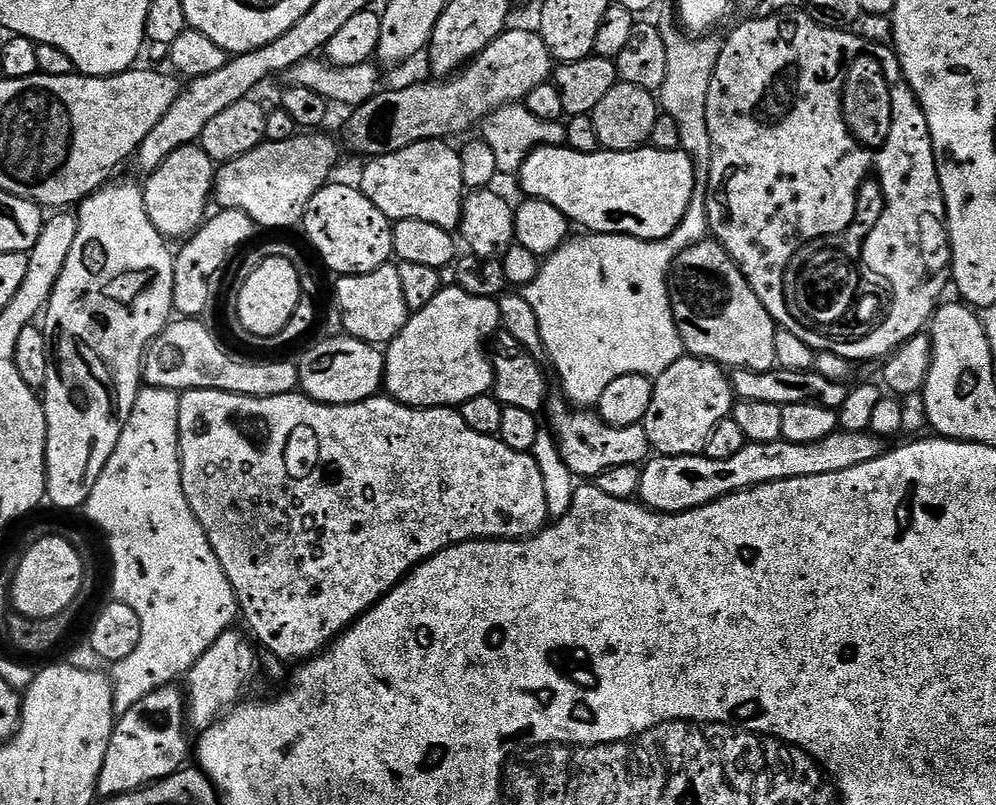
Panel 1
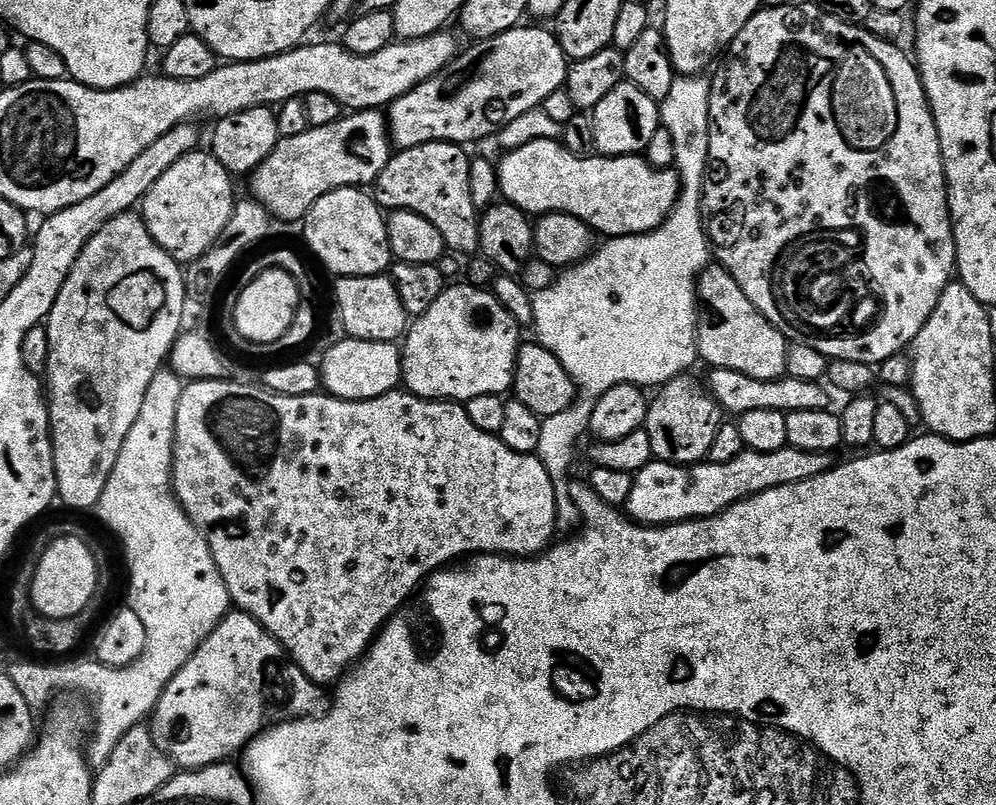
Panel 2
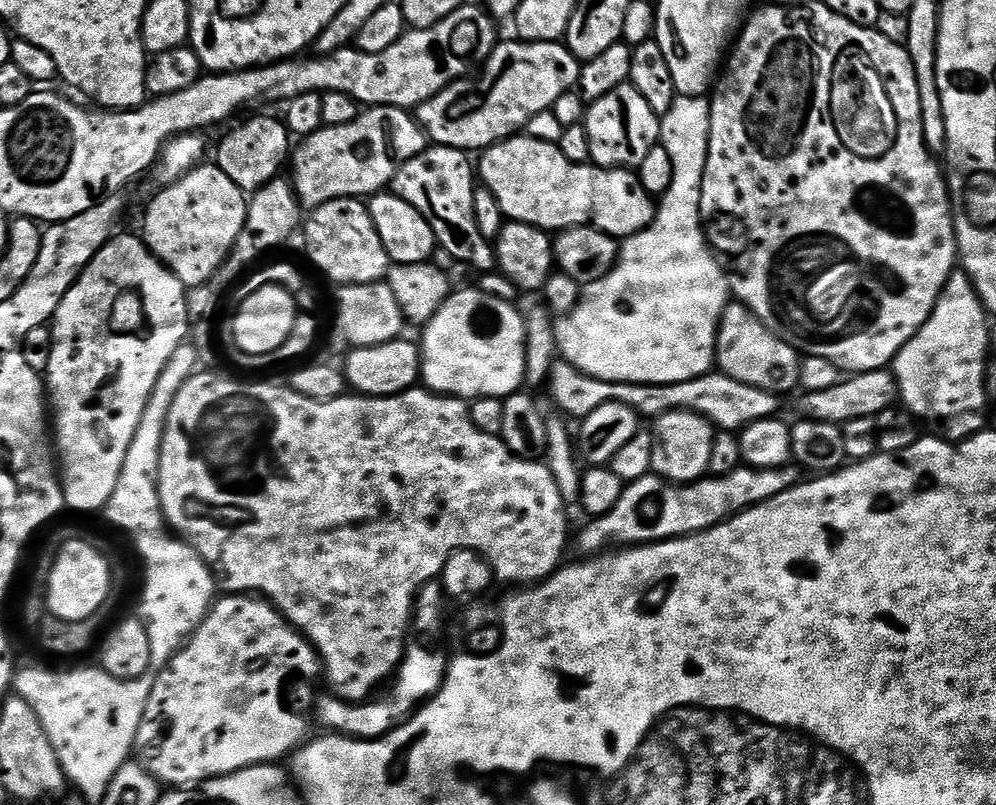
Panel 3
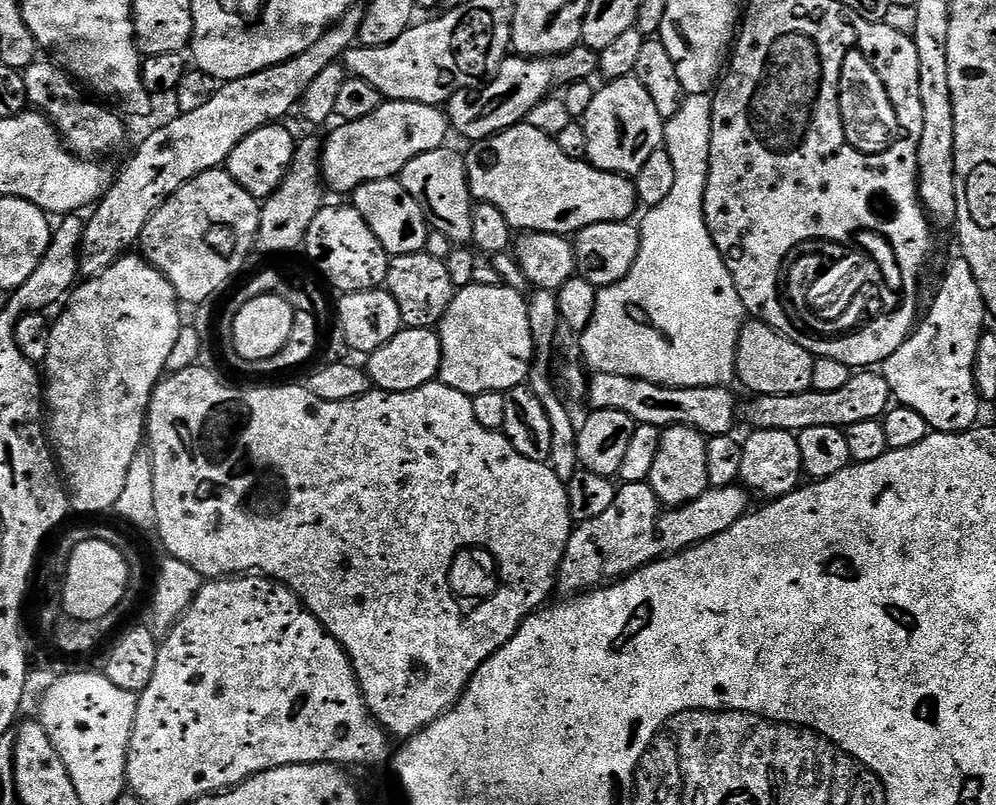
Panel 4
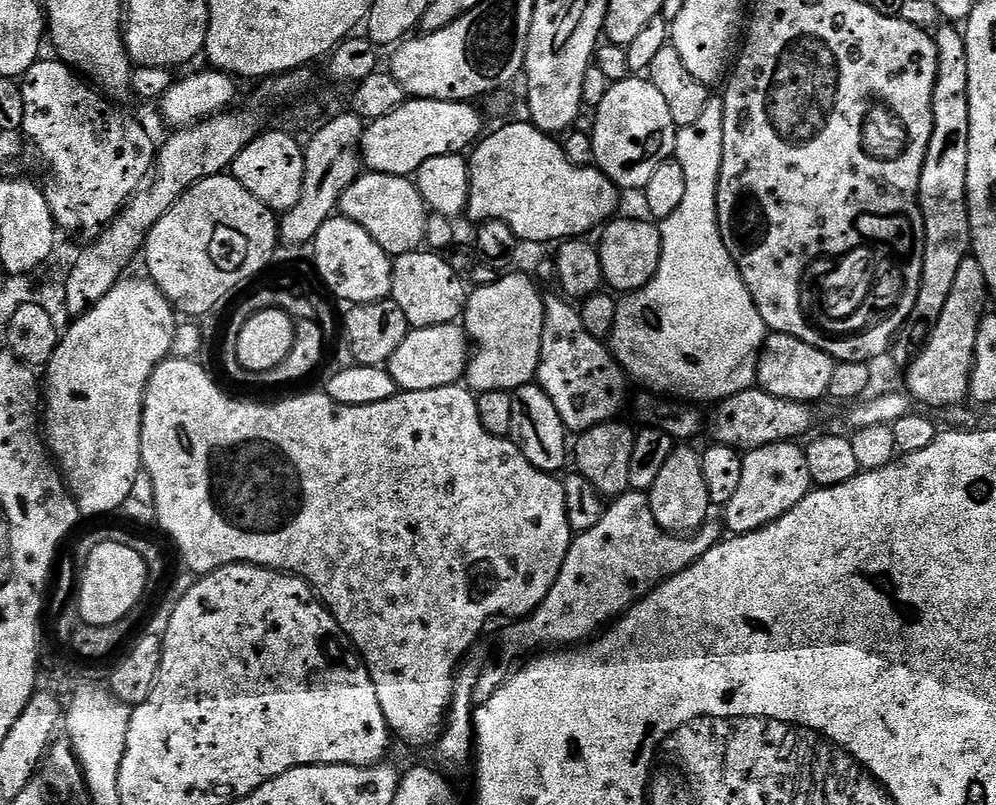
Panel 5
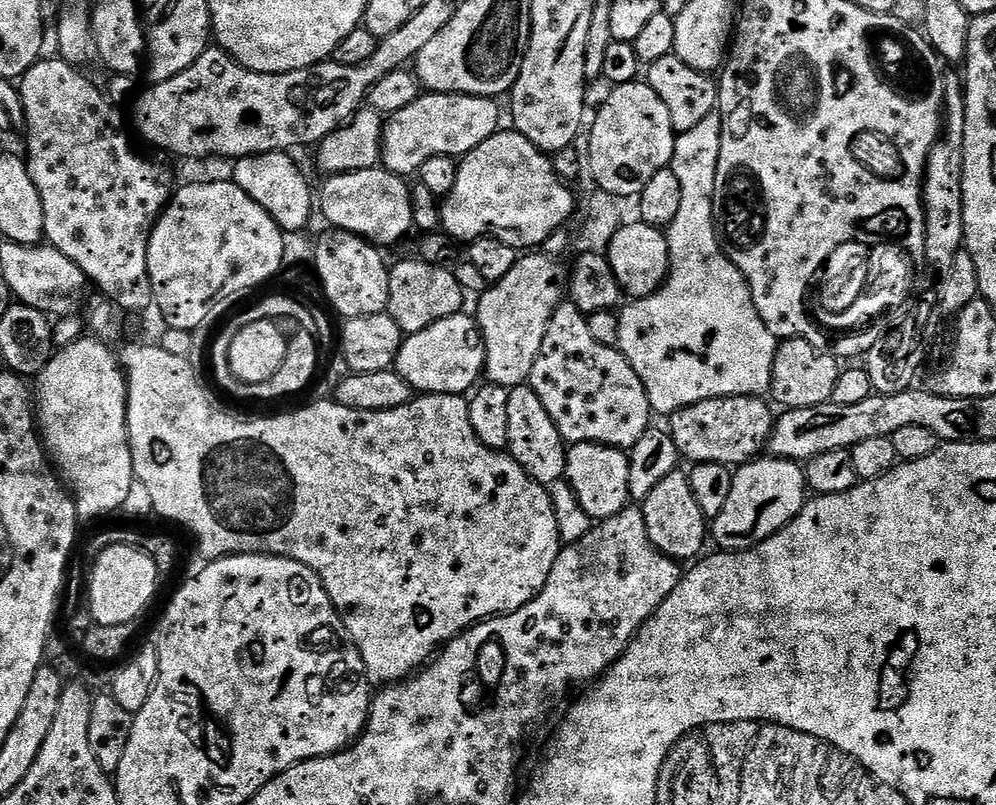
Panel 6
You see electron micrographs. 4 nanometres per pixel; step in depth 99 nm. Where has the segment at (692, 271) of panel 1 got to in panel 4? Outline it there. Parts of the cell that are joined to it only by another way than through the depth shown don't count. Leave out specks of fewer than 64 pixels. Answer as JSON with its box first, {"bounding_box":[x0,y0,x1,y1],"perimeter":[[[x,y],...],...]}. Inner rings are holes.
{"bounding_box":[736,318,814,396],"perimeter":[[[752,318],[745,323],[738,338],[736,380],[744,383],[756,396],[802,394],[809,391],[814,382],[814,357],[811,352],[798,346],[798,342]]]}

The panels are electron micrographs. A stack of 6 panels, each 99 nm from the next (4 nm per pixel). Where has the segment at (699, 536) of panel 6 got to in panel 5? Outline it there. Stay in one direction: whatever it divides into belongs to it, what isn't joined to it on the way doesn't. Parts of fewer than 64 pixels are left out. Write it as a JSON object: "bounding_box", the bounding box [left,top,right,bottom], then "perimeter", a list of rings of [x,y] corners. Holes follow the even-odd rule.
{"bounding_box":[646,446,709,534],"perimeter":[[[676,446],[662,462],[658,476],[654,478],[651,488],[646,492],[650,502],[650,510],[658,522],[658,526],[667,532],[691,534],[709,519],[708,495],[706,481],[702,478],[700,452],[692,446]]]}

